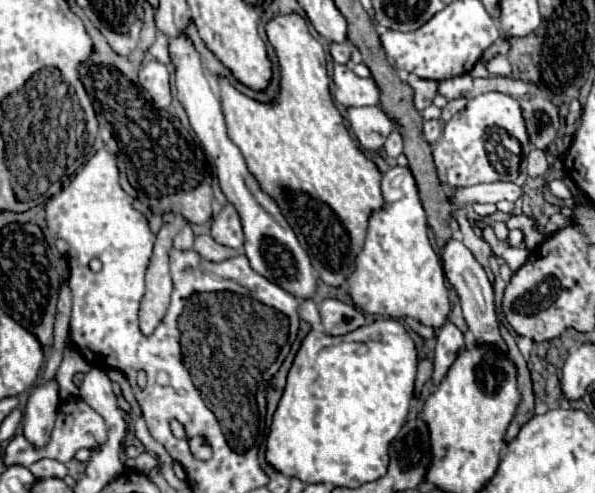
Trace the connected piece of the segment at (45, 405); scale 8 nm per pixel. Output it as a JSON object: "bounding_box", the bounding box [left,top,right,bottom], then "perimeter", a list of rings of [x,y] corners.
{"bounding_box":[22,381,58,449],"perimeter":[[[56,381],[34,387],[26,405],[22,427],[24,427],[24,437],[36,449],[42,449],[42,445],[48,445],[50,441],[50,433],[56,421],[56,407],[58,407]]]}

